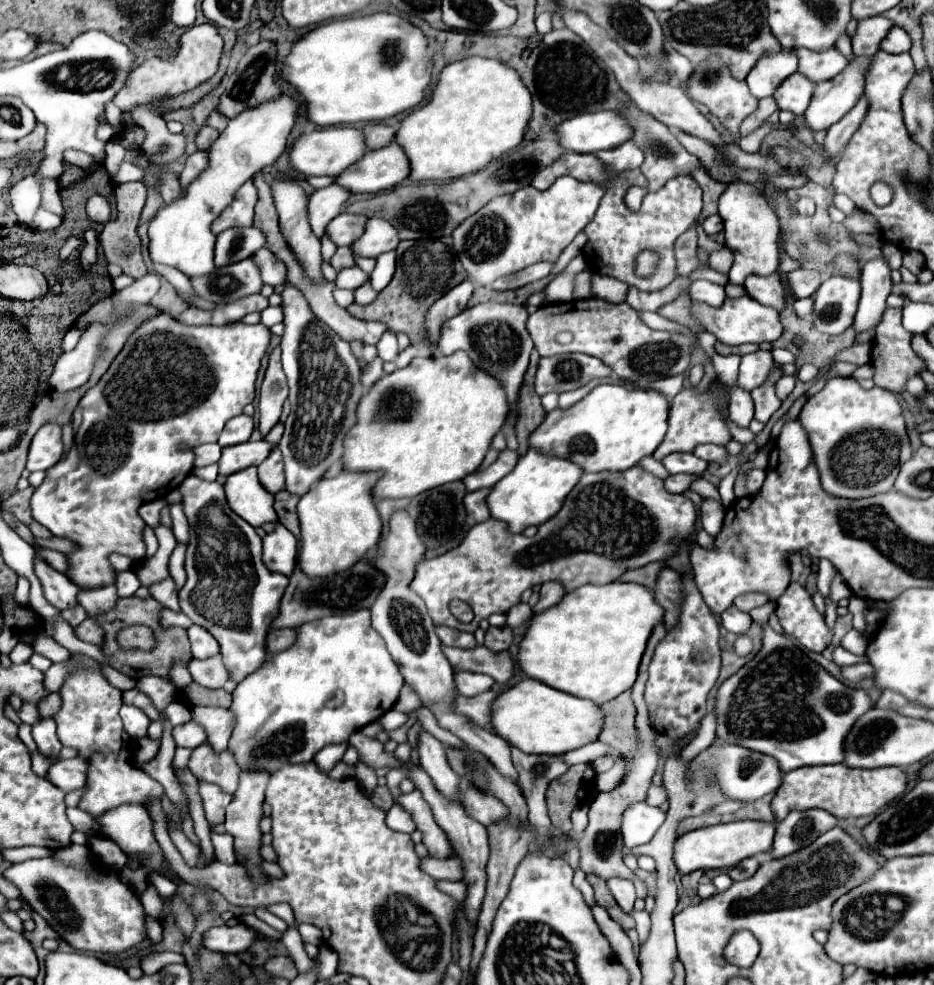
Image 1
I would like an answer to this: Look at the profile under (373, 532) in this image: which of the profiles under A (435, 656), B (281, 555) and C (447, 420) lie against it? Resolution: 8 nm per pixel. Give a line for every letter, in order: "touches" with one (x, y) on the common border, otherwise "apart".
A: touches (374, 548)
B: touches (297, 550)
C: touches (373, 483)

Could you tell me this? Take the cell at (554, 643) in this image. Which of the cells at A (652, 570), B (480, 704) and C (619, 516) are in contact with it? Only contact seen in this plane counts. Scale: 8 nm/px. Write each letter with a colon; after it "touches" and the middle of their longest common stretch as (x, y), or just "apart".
A: touches (636, 583)
B: apart
C: touches (593, 584)

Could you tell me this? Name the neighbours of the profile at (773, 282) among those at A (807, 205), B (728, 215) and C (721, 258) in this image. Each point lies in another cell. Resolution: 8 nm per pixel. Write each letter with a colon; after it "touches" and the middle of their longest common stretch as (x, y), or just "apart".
A: apart
B: touches (758, 275)
C: apart

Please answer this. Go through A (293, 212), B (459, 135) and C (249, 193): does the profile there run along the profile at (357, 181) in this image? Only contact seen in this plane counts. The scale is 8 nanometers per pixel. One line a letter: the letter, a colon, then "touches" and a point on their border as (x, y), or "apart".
A: apart
B: touches (406, 156)
C: apart

